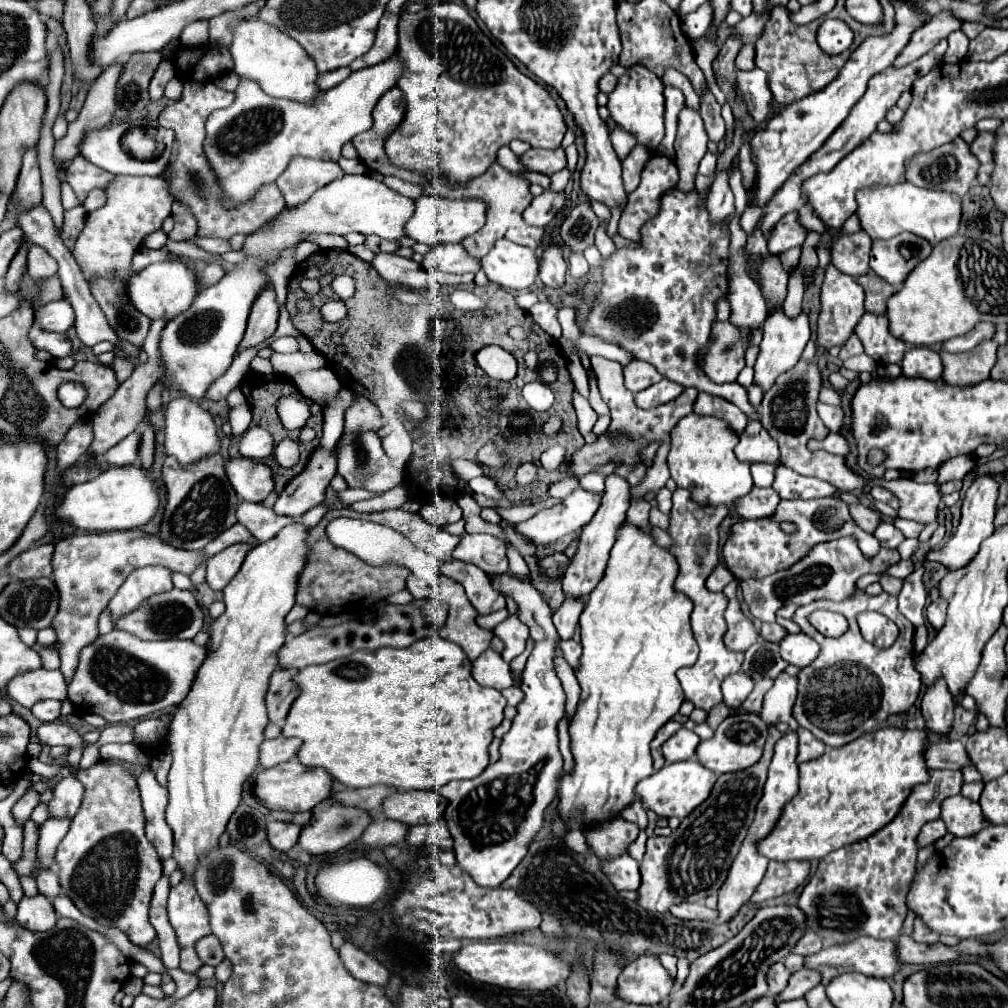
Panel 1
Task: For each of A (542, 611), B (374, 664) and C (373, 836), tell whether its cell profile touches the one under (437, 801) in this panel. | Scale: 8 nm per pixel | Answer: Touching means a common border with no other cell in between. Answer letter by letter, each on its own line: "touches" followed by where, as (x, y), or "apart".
A: touches (446, 802)
B: touches (416, 790)
C: touches (396, 821)

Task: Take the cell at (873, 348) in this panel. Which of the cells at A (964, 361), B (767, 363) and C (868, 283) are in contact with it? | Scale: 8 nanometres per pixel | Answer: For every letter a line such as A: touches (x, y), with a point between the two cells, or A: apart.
A: apart
B: apart
C: touches (874, 313)

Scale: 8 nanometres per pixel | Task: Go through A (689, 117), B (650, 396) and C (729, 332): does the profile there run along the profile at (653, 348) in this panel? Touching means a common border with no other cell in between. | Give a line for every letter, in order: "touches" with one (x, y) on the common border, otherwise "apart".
A: touches (684, 191)
B: touches (674, 381)
C: touches (714, 381)

